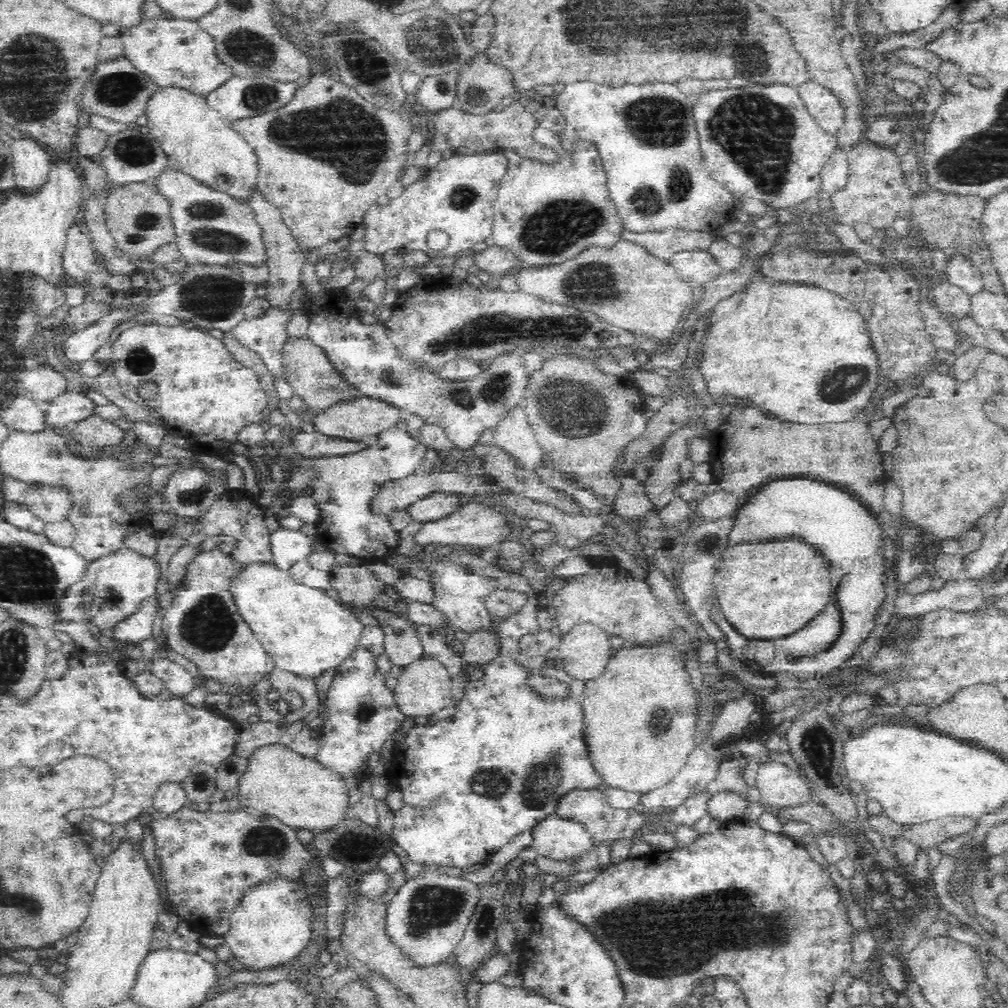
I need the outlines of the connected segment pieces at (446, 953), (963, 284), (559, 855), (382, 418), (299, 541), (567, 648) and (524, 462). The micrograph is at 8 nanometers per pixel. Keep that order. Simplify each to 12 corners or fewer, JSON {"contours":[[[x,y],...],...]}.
{"contours":[[[422,869],[389,895],[388,935],[420,967],[452,957],[481,895]],[[962,251],[947,257],[948,281],[970,296],[983,289],[982,276]],[[555,812],[532,828],[532,848],[560,861],[592,849],[580,823]],[[364,396],[319,413],[316,432],[350,441],[394,428],[404,414]],[[279,527],[268,535],[272,563],[282,571],[311,556],[321,544],[308,536]],[[584,622],[560,635],[556,658],[568,676],[601,675],[610,642]],[[523,404],[494,428],[492,444],[524,468],[542,466],[543,450]]]}

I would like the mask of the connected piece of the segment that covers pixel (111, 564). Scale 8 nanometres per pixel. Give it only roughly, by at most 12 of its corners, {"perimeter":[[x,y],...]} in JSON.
{"perimeter":[[127,546],[89,565],[86,614],[112,630],[156,594],[160,564]]}

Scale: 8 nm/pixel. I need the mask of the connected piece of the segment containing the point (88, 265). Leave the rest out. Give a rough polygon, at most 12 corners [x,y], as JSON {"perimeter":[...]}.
{"perimeter":[[83,223],[66,232],[62,266],[84,284],[99,272],[94,245]]}

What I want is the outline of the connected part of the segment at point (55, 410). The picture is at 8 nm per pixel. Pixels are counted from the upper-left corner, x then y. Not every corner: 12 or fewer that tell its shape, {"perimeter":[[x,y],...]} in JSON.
{"perimeter":[[66,391],[43,404],[45,424],[57,430],[92,416],[96,404]]}

